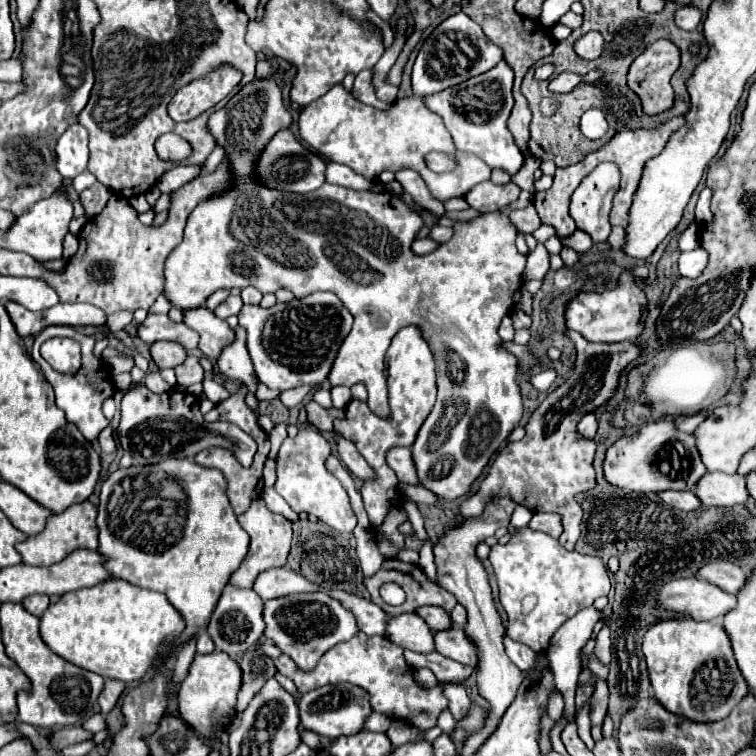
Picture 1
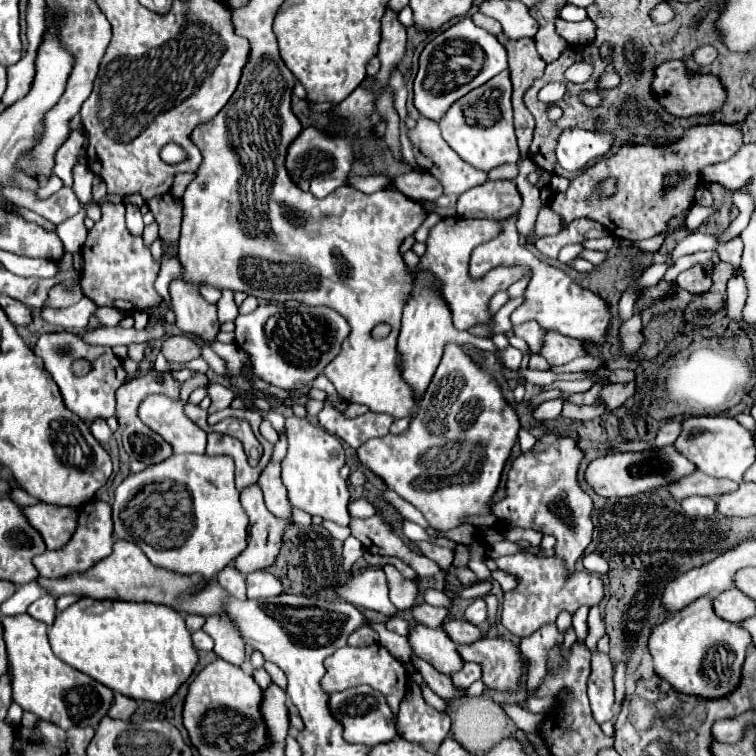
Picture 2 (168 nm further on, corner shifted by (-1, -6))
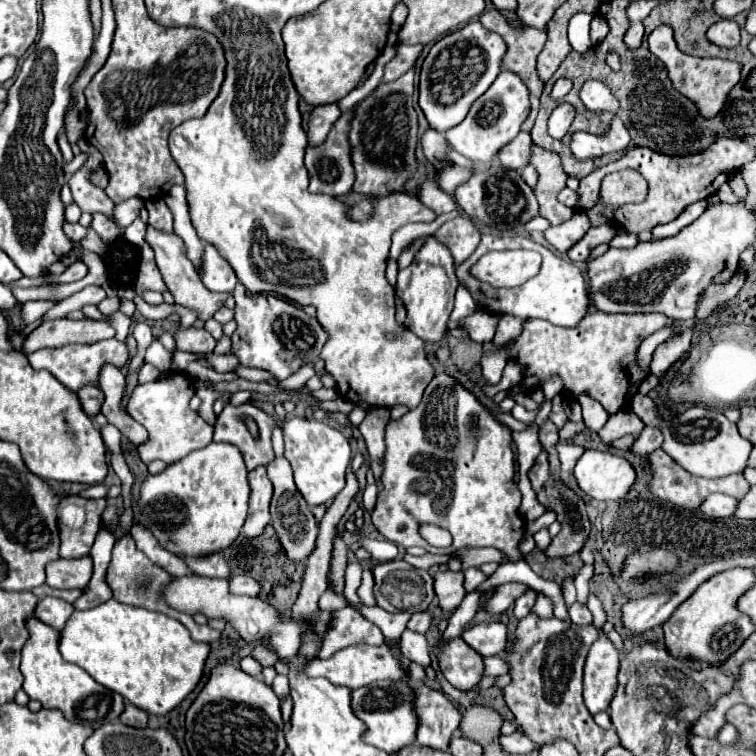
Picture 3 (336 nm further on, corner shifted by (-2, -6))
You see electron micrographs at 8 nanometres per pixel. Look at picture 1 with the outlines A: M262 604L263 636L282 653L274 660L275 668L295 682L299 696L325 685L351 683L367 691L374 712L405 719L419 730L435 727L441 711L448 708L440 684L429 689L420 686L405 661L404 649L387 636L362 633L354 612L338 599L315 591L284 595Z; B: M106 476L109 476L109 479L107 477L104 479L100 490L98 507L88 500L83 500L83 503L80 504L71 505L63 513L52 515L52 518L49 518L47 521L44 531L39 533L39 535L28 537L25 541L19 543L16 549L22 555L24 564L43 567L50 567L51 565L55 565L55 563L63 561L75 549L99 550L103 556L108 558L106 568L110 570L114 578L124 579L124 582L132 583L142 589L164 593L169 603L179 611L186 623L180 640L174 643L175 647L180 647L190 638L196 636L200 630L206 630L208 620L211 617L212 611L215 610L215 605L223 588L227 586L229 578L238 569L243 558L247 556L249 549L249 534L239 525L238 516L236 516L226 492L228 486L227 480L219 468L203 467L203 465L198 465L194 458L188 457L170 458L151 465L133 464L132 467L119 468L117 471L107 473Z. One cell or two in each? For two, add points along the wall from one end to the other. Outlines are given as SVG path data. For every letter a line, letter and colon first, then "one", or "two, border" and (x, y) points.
A: two, border (360, 630), (347, 640), (331, 646), (310, 670), (301, 670), (282, 654)
B: two, border (98, 507), (95, 518), (98, 528), (98, 549)

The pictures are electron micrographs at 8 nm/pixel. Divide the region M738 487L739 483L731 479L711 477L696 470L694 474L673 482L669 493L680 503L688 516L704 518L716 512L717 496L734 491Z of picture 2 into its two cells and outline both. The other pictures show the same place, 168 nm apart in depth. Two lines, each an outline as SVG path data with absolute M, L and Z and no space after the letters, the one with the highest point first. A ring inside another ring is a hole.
M698 470L694 474L689 474L686 478L681 478L680 481L673 482L669 488L669 493L678 502L691 496L707 496L716 498L724 493L729 493L736 490L739 483L731 479L711 477Z
M691 496L680 500L682 510L694 518L712 516L716 512L715 498L707 496Z

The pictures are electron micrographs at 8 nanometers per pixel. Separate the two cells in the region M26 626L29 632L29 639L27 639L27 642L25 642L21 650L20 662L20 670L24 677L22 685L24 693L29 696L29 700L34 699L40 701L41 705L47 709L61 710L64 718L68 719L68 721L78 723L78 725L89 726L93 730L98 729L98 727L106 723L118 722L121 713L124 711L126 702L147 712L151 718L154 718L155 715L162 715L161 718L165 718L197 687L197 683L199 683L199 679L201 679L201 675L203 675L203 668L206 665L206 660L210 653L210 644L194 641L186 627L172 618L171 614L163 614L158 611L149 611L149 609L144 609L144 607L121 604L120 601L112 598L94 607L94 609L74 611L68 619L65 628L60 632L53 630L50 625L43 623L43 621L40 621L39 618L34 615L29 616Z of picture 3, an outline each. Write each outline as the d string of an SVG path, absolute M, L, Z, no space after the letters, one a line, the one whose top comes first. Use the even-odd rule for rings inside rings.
M111 598L109 601L94 607L94 609L74 611L68 619L65 628L60 631L58 649L65 661L81 667L81 669L85 670L89 676L93 677L93 679L97 681L97 683L100 683L105 688L111 689L111 691L115 691L116 693L119 693L119 695L123 696L123 698L126 699L126 702L147 712L147 714L150 714L151 718L154 718L155 715L162 715L161 718L165 718L171 711L177 708L181 702L184 701L183 699L186 699L187 695L189 695L195 687L197 687L197 683L199 683L199 679L201 679L201 675L203 675L203 668L206 665L206 660L210 653L210 644L194 641L186 627L184 627L179 621L172 618L169 613L163 614L158 611L149 611L149 609L144 609L144 607L121 604L120 601Z
M29 616L26 623L29 639L21 650L20 670L24 677L22 688L29 700L40 701L47 709L59 709L65 719L78 725L98 729L106 723L118 722L124 711L126 699L111 689L97 683L81 667L63 659L58 649L60 632L40 621L37 616Z

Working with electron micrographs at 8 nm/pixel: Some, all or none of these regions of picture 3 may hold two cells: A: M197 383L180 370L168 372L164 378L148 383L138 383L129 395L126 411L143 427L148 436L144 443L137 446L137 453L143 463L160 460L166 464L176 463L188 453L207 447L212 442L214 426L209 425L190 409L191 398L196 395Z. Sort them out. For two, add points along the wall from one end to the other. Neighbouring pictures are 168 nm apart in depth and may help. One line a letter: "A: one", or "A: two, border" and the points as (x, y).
A: one

